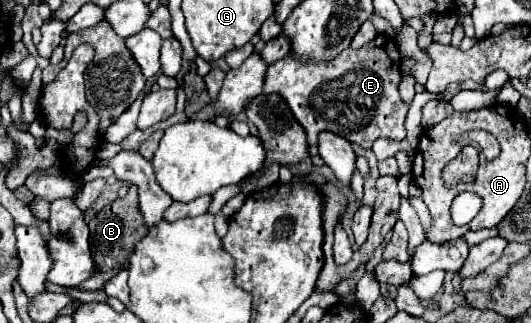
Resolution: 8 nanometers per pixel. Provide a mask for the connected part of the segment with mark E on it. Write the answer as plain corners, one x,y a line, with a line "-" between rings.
380,34
360,50
348,48
336,60
324,62
324,66
296,62
288,56
274,62
266,70
262,94
268,96
278,92
284,98
288,110
304,128
308,146
316,146
316,134
320,134
320,130
332,130
334,134
370,150
378,138
406,138
404,120
408,106
402,102
398,92
398,68
400,54
396,42

